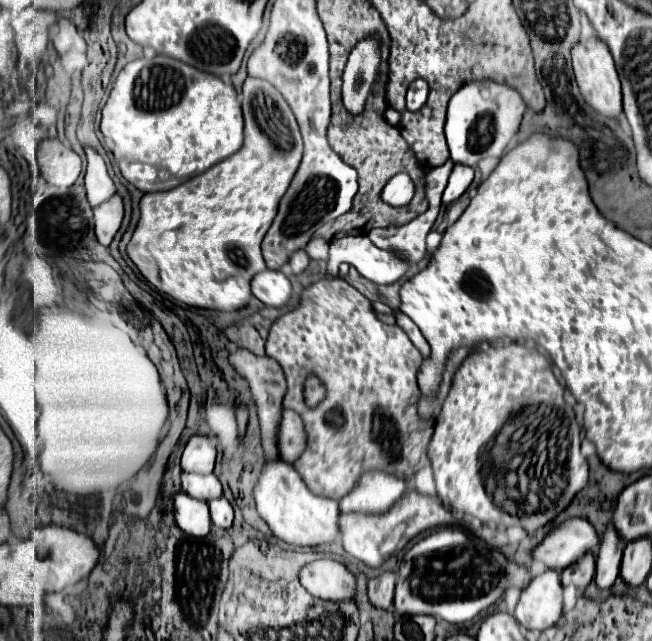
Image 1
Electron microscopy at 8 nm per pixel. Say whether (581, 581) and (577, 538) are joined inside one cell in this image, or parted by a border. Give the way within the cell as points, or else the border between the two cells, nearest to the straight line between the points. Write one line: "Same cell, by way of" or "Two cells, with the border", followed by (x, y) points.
Two cells, with the border (561, 572), (565, 568), (567, 568), (567, 566), (570, 566), (571, 564), (574, 564), (577, 560), (580, 560), (588, 551), (596, 551)

